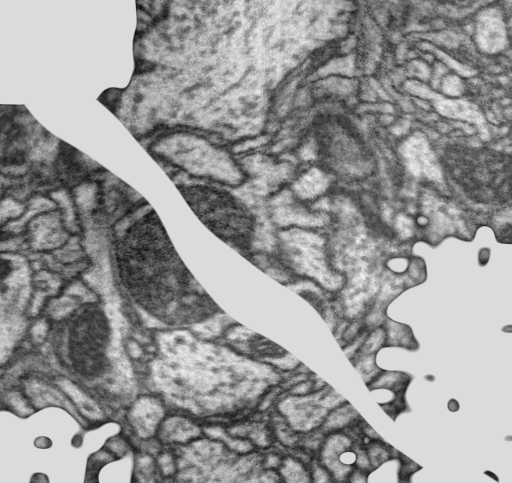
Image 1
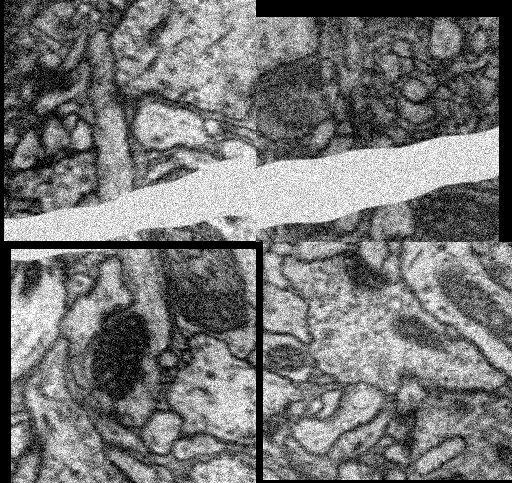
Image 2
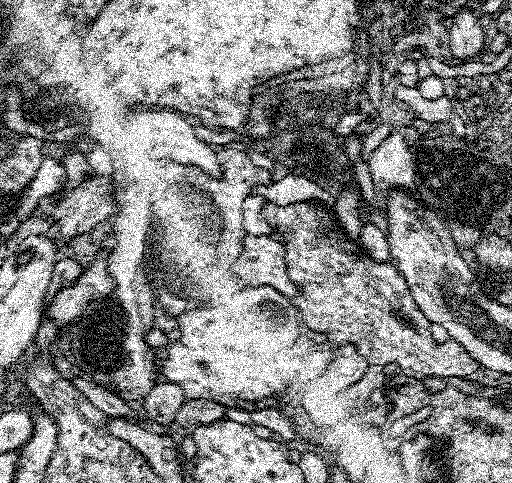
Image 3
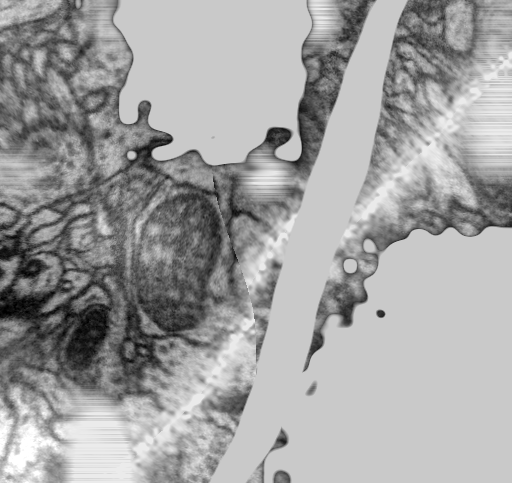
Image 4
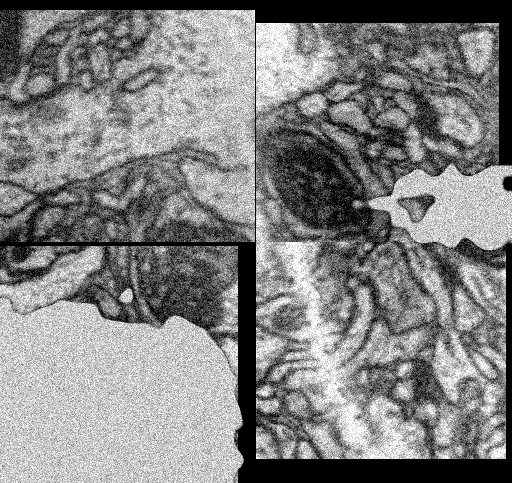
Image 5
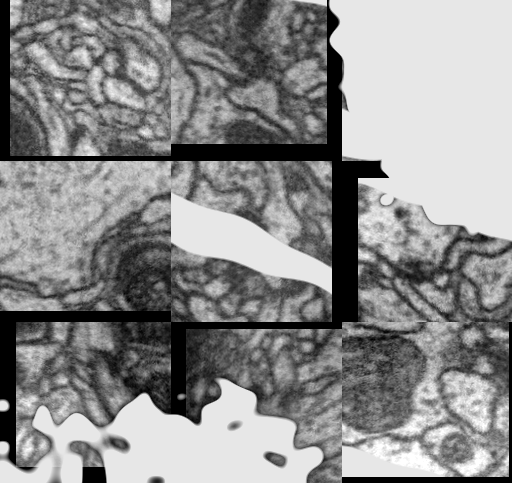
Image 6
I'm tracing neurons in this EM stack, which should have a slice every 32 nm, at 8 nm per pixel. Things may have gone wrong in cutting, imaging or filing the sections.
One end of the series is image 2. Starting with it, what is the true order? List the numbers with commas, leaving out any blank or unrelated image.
2, 3, 1, 4, 6, 5

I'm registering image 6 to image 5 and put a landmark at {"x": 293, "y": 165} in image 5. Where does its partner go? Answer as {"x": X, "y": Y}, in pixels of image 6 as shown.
{"x": 142, "y": 273}

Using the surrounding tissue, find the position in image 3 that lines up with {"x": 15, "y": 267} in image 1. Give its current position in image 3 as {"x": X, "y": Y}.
{"x": 42, "y": 252}

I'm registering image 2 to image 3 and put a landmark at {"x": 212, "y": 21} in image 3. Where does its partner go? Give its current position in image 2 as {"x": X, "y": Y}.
{"x": 230, "y": 24}

